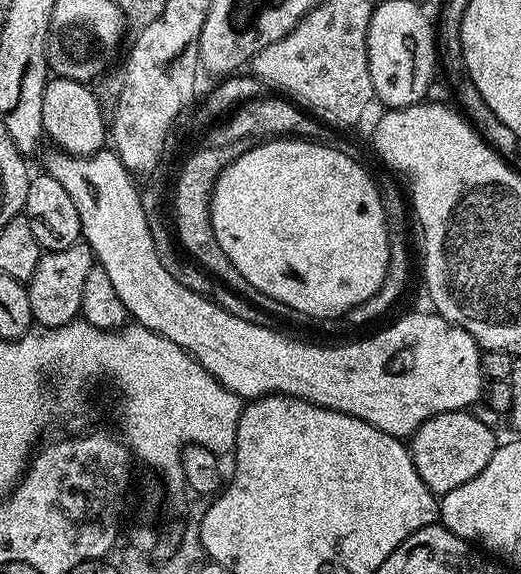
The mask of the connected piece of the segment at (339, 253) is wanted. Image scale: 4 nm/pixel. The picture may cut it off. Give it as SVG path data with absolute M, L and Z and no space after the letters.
M270 139L256 147L249 148L233 162L226 164L219 174L218 182L211 193L211 224L217 237L217 245L221 245L221 253L229 257L233 269L249 281L253 289L273 297L273 301L281 301L288 312L296 311L299 315L312 315L315 319L335 319L338 315L346 316L354 306L369 300L385 281L389 265L389 237L387 236L387 218L383 212L383 202L379 196L376 180L354 159L346 155L339 147L326 147L320 143L308 143L306 139Z

